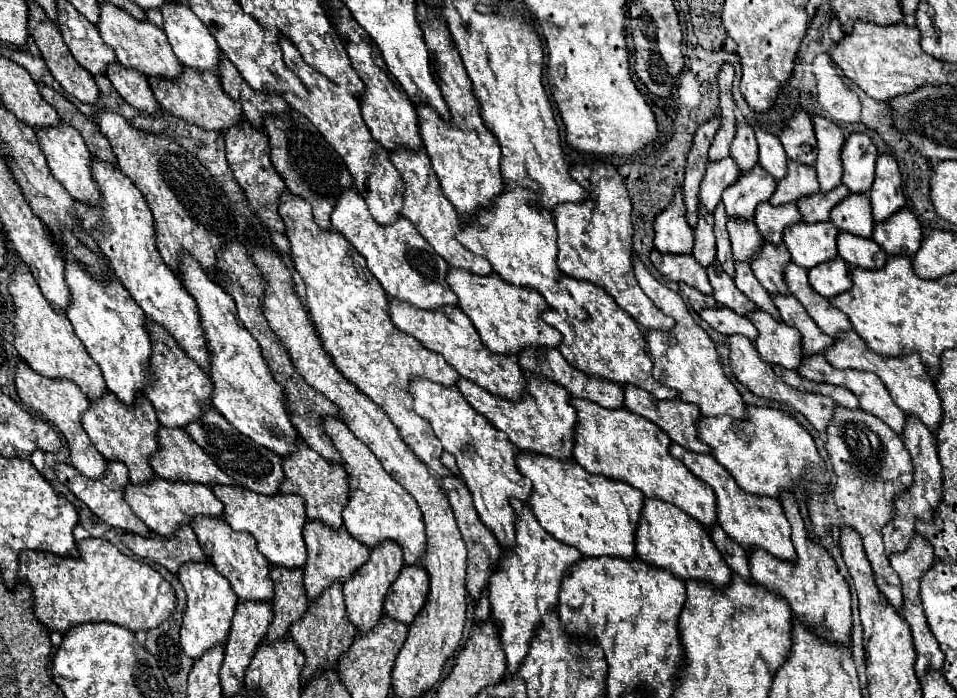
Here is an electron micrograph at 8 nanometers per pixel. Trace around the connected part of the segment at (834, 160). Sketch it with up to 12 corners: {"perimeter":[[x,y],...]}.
{"perimeter":[[821,114],[811,120],[817,138],[821,192],[841,184],[845,134]]}

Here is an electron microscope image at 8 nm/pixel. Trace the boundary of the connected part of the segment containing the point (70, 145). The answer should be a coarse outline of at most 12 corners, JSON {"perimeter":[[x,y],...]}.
{"perimeter":[[69,124],[37,128],[51,174],[87,204],[99,204],[91,154]]}

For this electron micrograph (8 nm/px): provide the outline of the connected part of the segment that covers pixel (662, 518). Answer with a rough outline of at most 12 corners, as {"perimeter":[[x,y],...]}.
{"perimeter":[[645,498],[635,552],[681,580],[727,586],[705,526]]}

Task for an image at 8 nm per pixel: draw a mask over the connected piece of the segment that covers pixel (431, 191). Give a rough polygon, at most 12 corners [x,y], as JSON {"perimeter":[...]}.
{"perimeter":[[423,148],[389,158],[405,184],[401,214],[449,266],[493,268],[457,244],[453,204]]}

